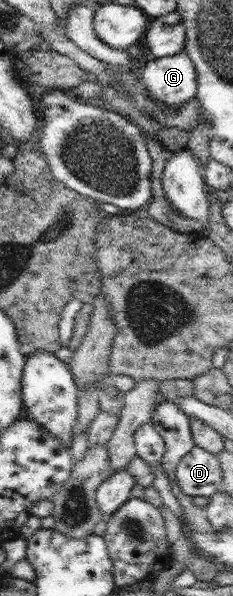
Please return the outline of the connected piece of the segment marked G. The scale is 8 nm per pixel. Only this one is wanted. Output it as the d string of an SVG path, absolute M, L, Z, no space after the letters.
M186 51L172 56L150 58L145 68L139 70L139 78L142 80L149 96L164 108L178 110L186 102L195 98L197 94L197 74L192 59Z

